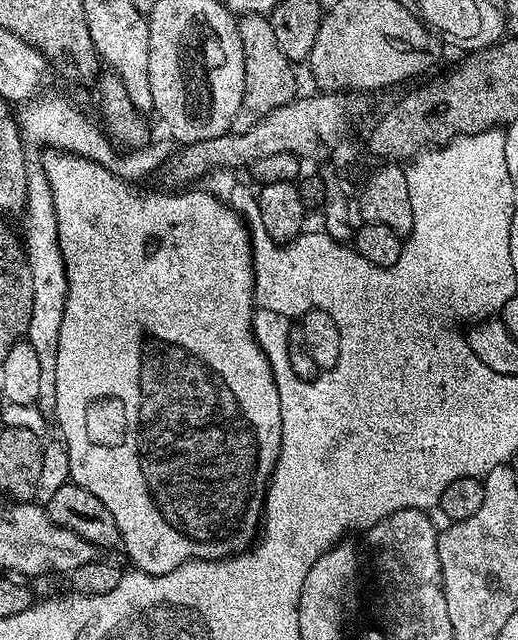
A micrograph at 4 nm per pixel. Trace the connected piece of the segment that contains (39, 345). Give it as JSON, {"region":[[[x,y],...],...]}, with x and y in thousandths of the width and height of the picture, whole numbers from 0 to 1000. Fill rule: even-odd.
{"region":[[[85,272],[54,275],[56,294],[50,295],[50,314],[44,328],[48,339],[48,367],[44,361],[44,391],[60,414],[60,445],[68,450],[68,464],[60,477],[60,502],[52,533],[68,545],[75,564],[75,620],[68,641],[83,653],[100,656],[110,647],[106,639],[106,558],[114,552],[114,508],[122,508],[122,483],[133,456],[133,441],[125,425],[122,395],[114,389],[110,369],[110,341],[106,320],[98,308],[95,284]]]}

